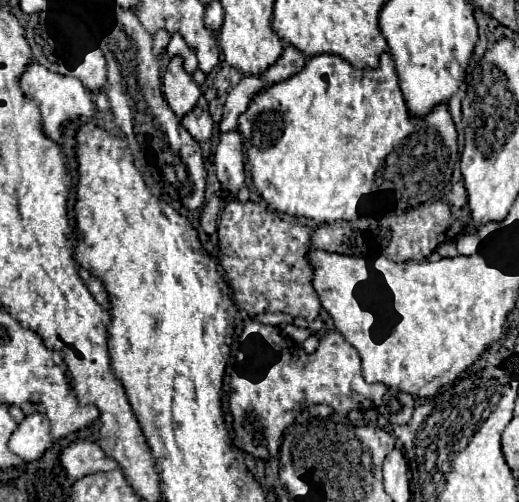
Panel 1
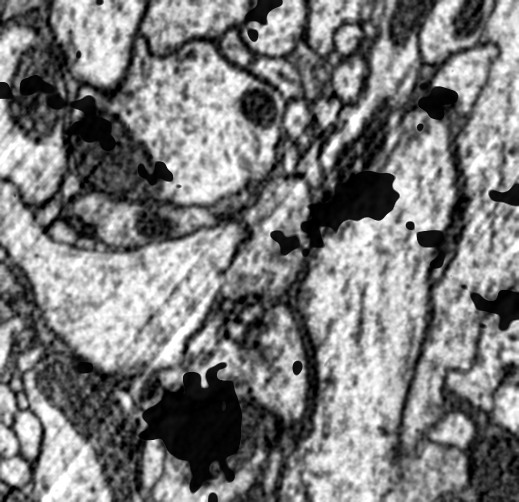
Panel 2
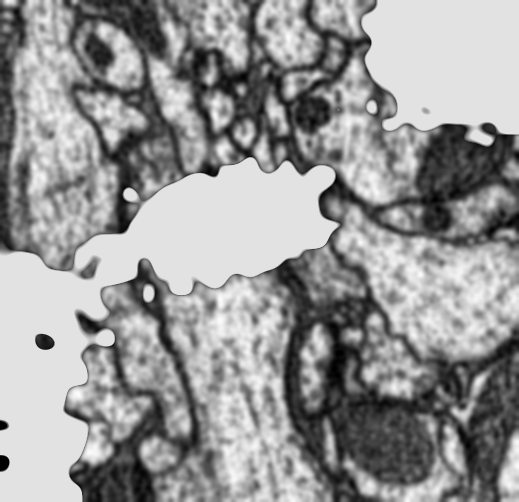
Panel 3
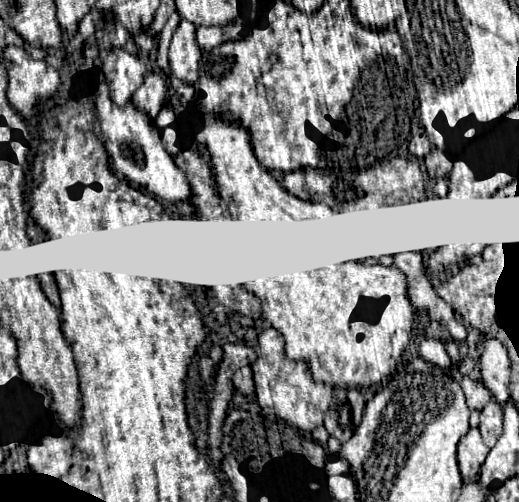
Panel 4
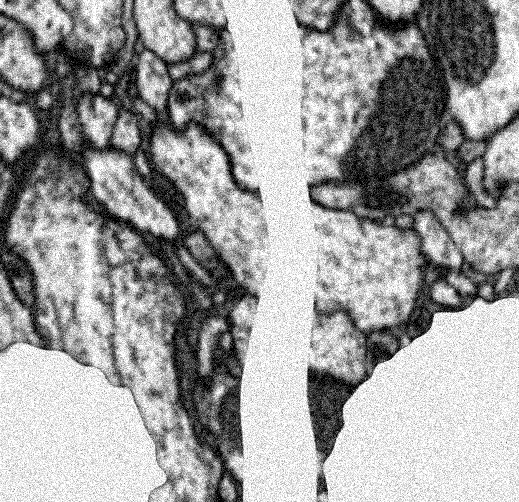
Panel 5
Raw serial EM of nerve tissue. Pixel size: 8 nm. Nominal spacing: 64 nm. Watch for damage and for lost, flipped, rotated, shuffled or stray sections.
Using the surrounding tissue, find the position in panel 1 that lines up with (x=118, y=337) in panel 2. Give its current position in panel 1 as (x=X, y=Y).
(x=423, y=348)

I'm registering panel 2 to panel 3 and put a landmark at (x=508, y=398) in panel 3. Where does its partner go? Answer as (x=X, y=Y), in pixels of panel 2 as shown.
(x=93, y=410)

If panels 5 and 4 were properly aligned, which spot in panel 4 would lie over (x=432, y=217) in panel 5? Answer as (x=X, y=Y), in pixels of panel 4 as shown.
(x=411, y=264)

